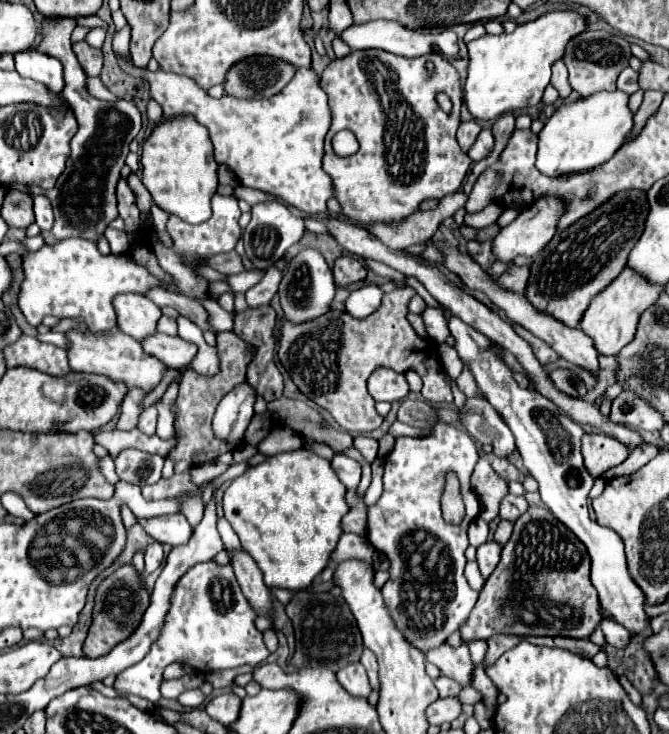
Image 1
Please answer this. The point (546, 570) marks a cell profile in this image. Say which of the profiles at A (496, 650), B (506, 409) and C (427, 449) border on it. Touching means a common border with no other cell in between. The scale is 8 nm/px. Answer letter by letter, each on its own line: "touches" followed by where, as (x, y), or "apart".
A: touches (508, 633)
B: touches (584, 548)
C: touches (469, 612)

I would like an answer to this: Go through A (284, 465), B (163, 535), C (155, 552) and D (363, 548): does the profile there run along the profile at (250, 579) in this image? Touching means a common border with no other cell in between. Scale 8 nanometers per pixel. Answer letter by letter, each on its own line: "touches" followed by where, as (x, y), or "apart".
A: touches (257, 567)
B: apart
C: apart
D: apart

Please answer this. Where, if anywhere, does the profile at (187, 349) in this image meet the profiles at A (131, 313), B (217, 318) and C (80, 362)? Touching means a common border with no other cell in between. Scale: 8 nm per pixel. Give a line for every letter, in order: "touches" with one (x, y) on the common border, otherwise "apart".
A: touches (147, 336)
B: apart
C: touches (152, 355)

